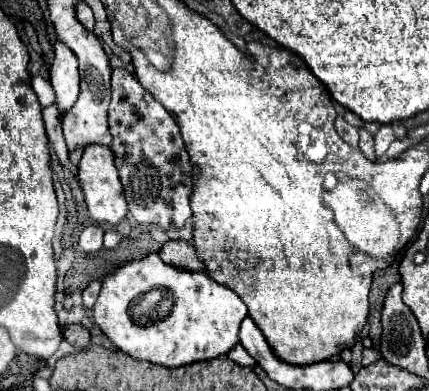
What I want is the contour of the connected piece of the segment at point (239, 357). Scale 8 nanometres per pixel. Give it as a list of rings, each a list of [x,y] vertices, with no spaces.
[[[236,344],[230,352],[228,352],[228,356],[236,362],[236,364],[242,364],[242,366],[254,366],[256,362],[252,360],[252,356],[240,346],[240,344]]]

